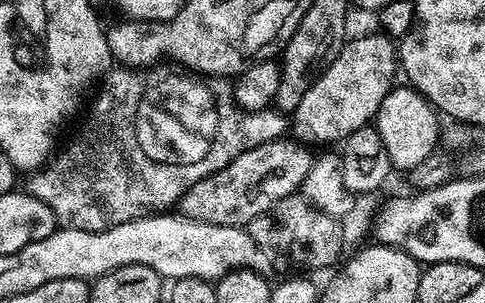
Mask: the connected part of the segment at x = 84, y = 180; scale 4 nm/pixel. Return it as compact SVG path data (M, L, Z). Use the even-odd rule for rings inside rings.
M141 68L110 69L96 91L98 94L97 99L93 102L93 111L90 112L89 119L86 120L85 127L81 130L81 135L66 150L58 149L55 156L50 157L40 171L30 177L33 179L27 186L28 193L43 200L43 204L47 204L47 208L51 208L51 212L57 217L57 221L62 227L71 230L96 230L99 226L97 214L101 214L102 223L114 226L136 218L147 218L168 211L180 203L187 188L191 188L191 184L199 184L199 180L227 168L227 164L231 164L231 160L235 160L235 156L239 156L251 148L259 148L259 144L267 144L275 141L276 138L286 137L287 118L284 113L273 108L259 112L241 110L233 100L230 83L225 83L228 82L225 80L218 82L221 83L216 83L215 86L217 110L219 111L216 122L217 146L213 146L213 152L205 160L193 164L189 170L179 170L175 166L173 166L173 170L169 170L169 166L155 168L153 162L151 164L145 162L145 156L139 150L133 116L135 116L139 96L141 96Z

